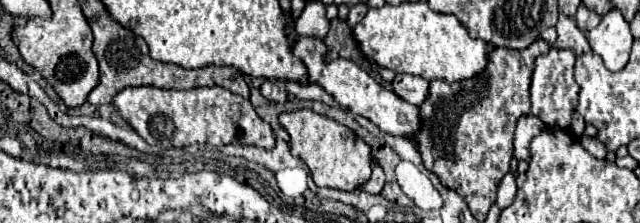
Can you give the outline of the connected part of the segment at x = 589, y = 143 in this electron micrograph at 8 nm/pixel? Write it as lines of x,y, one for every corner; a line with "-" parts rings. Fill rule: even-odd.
580,136
580,144
598,160
604,160
606,158
606,148
596,140
596,138
590,138
590,136

